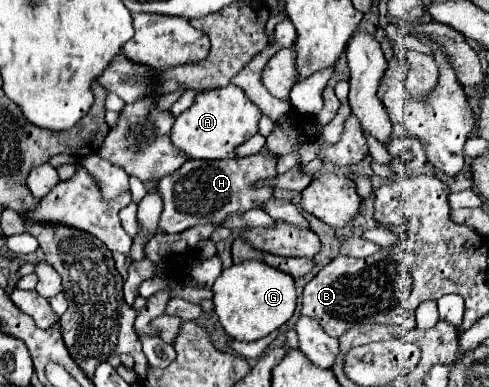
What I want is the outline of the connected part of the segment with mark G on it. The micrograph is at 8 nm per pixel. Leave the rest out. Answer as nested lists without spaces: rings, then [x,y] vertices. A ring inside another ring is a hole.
[[[242,261],[222,271],[212,285],[214,311],[222,329],[236,341],[258,341],[284,325],[296,309],[294,279],[260,261]]]

